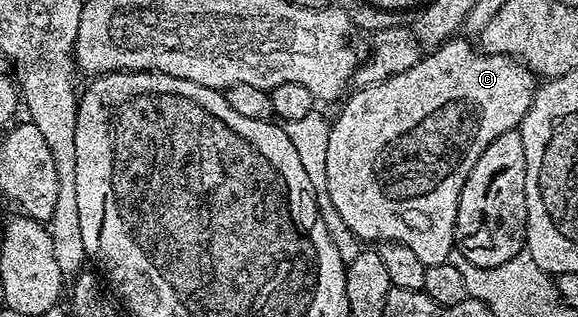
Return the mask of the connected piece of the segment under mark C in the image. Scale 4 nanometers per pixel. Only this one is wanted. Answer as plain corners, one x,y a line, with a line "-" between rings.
452,39
442,45
432,48
428,55
420,56
419,62
409,71
401,71
401,75
393,75
376,85
365,85
356,88
342,102
343,110
339,118
330,122
329,147
326,154
326,178
328,179
329,197
337,207
341,219
345,221
352,235
363,243
399,242
409,247
421,259
425,266
445,263
451,249
455,248
455,224
457,223
457,203
461,195
461,187
465,187
465,179
469,179
469,171
473,171
473,163
481,159
481,151
497,139
497,135
505,135
505,131
518,129
523,123
523,116
529,111
532,96
537,88
536,74
521,61
514,57
484,53
474,44
467,41

